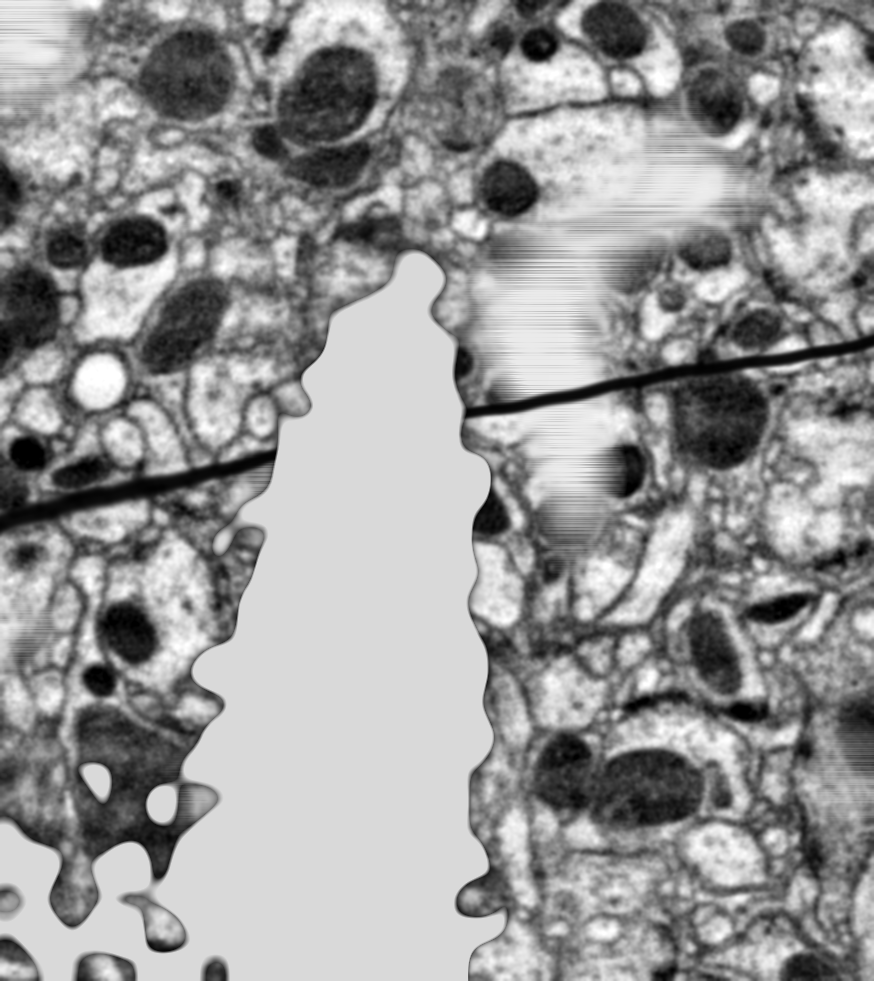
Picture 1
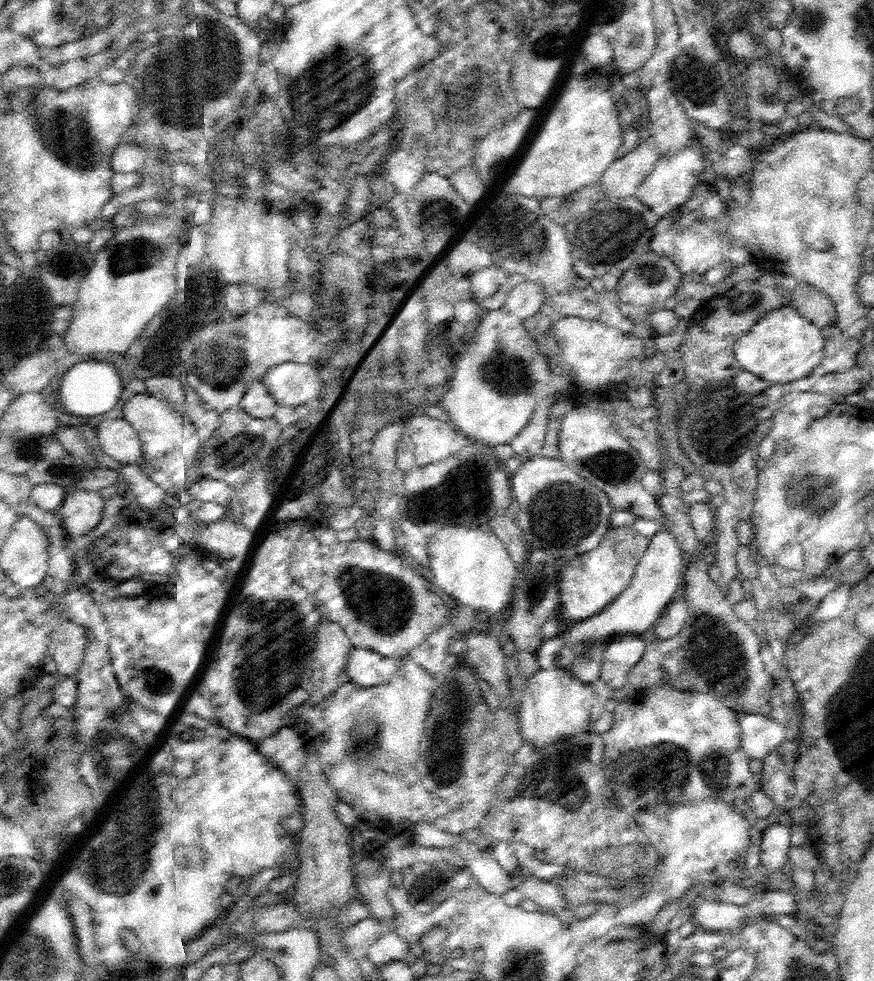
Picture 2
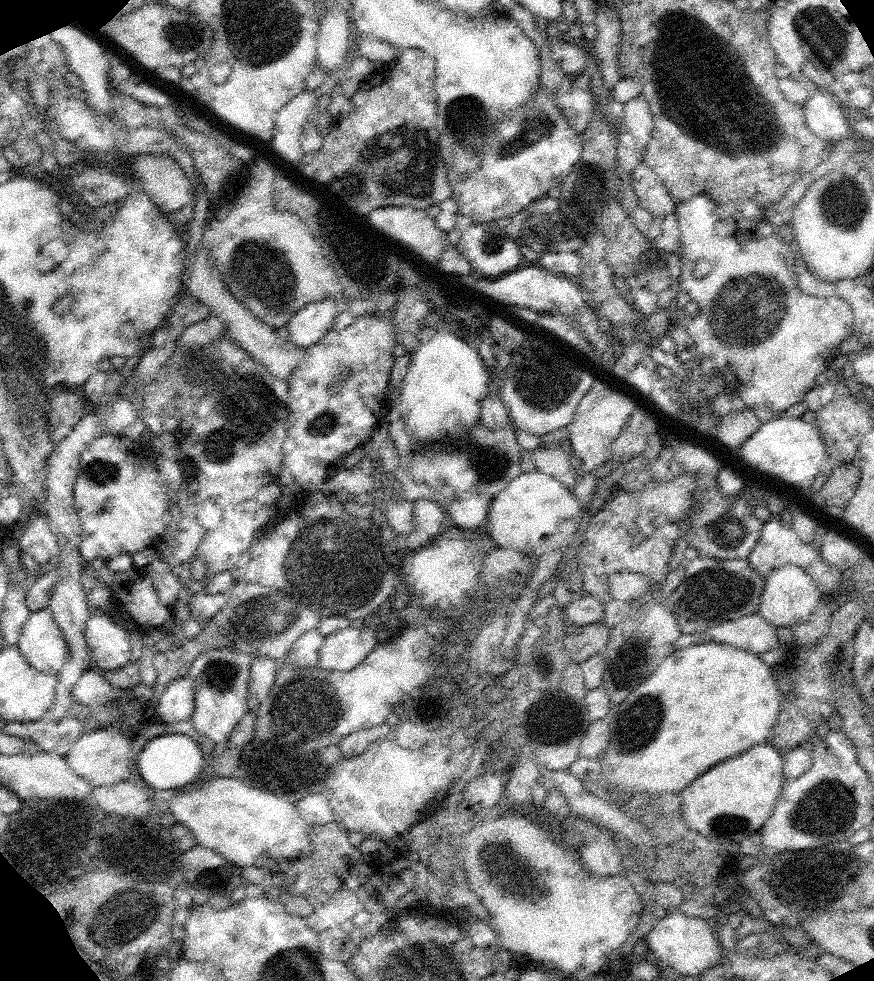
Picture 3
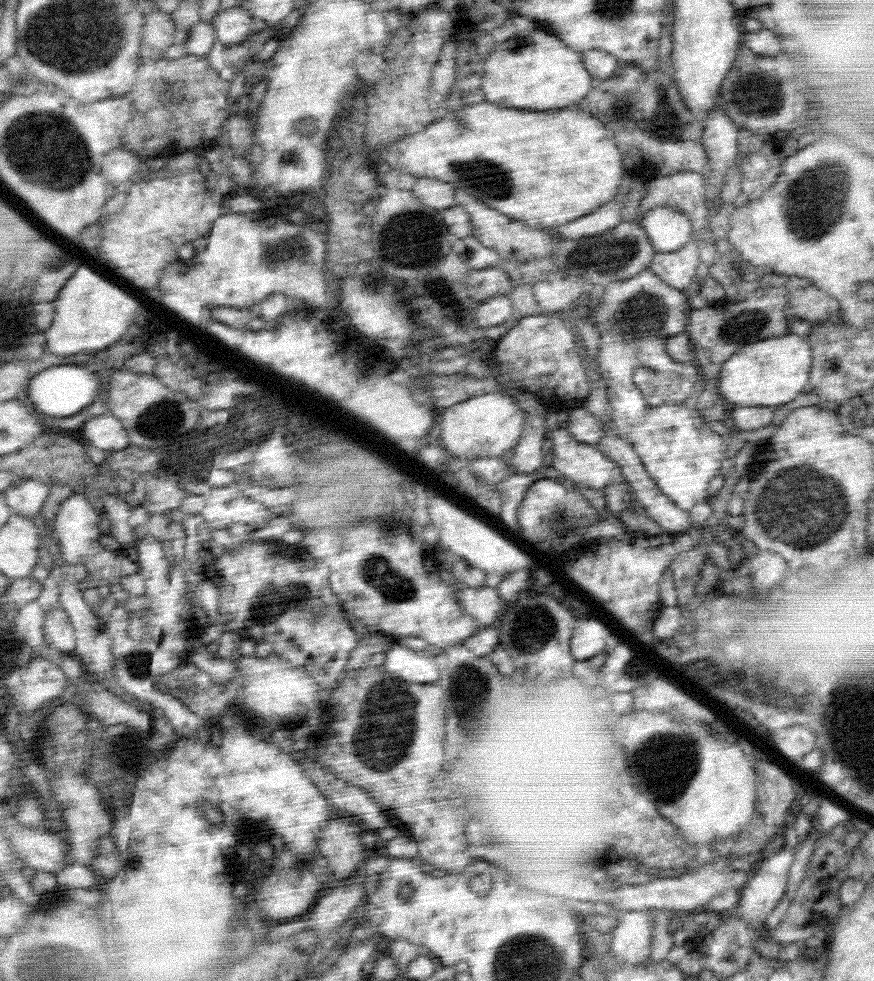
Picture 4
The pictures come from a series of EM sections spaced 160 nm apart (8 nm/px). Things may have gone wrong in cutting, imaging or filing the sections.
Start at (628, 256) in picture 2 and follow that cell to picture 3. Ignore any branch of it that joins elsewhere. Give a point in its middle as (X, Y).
(712, 591)

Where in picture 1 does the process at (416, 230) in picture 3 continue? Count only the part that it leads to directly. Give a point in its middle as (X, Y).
(566, 698)

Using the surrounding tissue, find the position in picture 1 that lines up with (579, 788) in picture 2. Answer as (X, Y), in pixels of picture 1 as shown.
(582, 797)

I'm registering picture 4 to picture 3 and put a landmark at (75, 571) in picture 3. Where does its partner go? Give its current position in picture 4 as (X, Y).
(83, 593)

